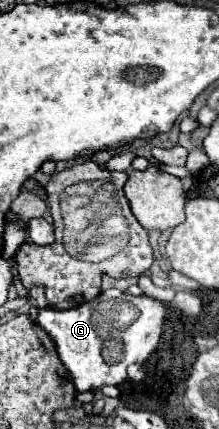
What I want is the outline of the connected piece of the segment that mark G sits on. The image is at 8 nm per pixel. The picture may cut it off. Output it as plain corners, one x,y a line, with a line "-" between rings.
106,290
92,302
72,310
44,308
36,324
48,332
58,350
58,358
72,376
78,392
118,386
126,380
126,368
134,362
146,362
160,342
160,332
168,308
148,296
128,296
126,292

